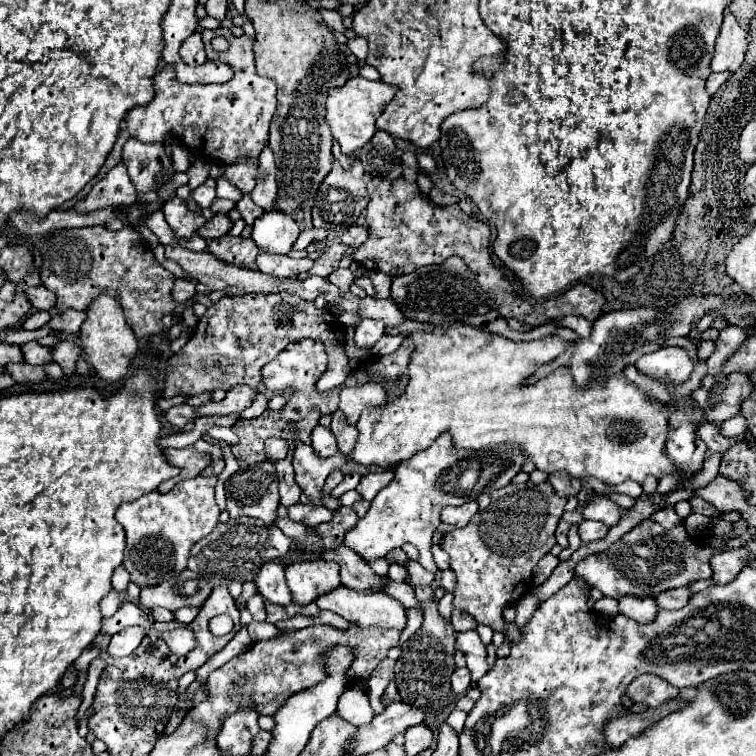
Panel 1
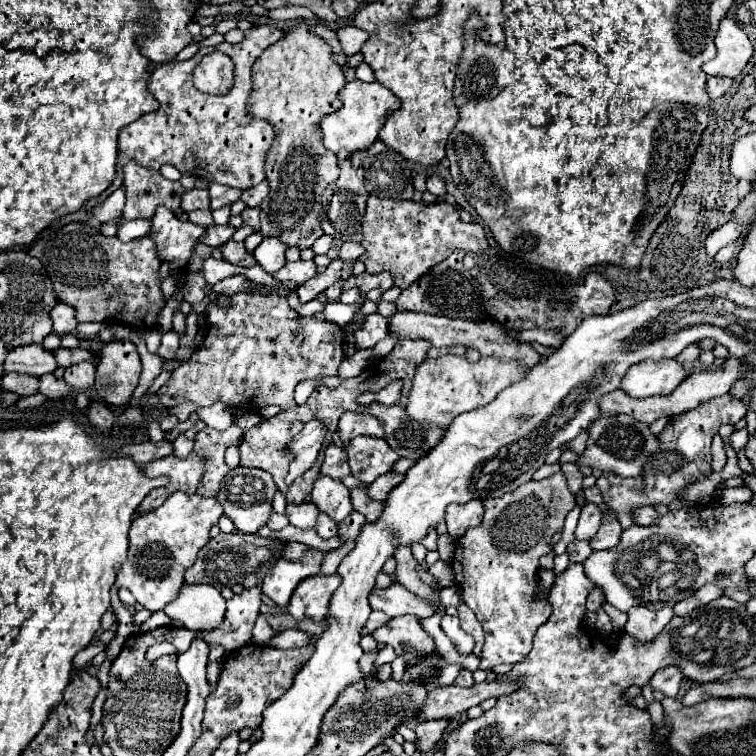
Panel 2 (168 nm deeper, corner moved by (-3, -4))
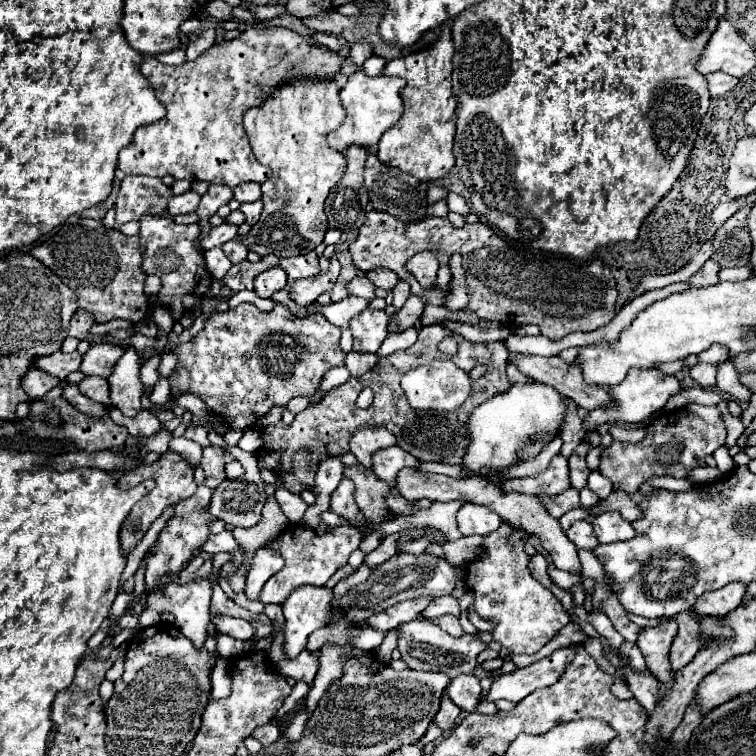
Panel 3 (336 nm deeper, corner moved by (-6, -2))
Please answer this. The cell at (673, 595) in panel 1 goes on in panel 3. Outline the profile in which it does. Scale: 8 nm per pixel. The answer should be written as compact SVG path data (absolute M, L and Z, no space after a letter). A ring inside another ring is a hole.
M732 582L724 590L714 590L710 594L700 596L700 600L696 600L694 604L694 610L698 610L698 614L702 616L726 616L740 606L744 592L744 582Z

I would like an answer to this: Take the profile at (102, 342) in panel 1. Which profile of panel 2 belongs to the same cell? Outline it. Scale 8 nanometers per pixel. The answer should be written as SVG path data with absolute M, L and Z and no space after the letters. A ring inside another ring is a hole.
M113 340L103 344L99 352L95 390L97 394L113 404L127 404L141 376L141 358L133 342Z

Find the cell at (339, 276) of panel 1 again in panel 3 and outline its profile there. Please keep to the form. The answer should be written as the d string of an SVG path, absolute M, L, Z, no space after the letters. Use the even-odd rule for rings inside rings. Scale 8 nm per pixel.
M374 268L374 270L370 270L370 272L366 272L366 278L374 284L374 286L378 286L378 288L384 288L386 292L392 292L392 288L398 284L398 276L396 276L396 272L392 272L392 270L388 270L388 268Z

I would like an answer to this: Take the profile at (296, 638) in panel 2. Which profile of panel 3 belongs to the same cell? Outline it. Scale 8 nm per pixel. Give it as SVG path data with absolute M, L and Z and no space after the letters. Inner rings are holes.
M338 620L332 628L320 628L312 632L308 638L308 652L318 652L324 644L350 644L354 648L372 652L384 640L380 630L374 630L368 622L364 624L346 624L346 620Z

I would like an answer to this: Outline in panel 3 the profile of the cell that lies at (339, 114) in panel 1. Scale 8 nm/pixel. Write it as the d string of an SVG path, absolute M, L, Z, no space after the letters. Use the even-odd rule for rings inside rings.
M356 70L354 74L350 74L346 86L340 90L340 102L344 106L346 118L342 122L342 126L338 126L334 132L330 132L326 136L328 146L336 152L344 152L350 144L360 144L360 146L376 146L380 136L392 128L400 116L402 116L402 98L400 98L400 90L406 86L406 82L402 78L392 78L392 76L366 76L364 70Z

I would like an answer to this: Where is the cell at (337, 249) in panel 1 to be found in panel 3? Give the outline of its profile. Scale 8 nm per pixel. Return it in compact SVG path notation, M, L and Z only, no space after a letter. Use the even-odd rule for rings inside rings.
M332 256L330 258L330 270L326 274L318 274L318 276L312 276L312 278L296 280L290 286L290 298L298 306L310 306L312 302L316 302L316 298L320 294L332 290L332 286L336 284L338 274L340 274L340 262Z

